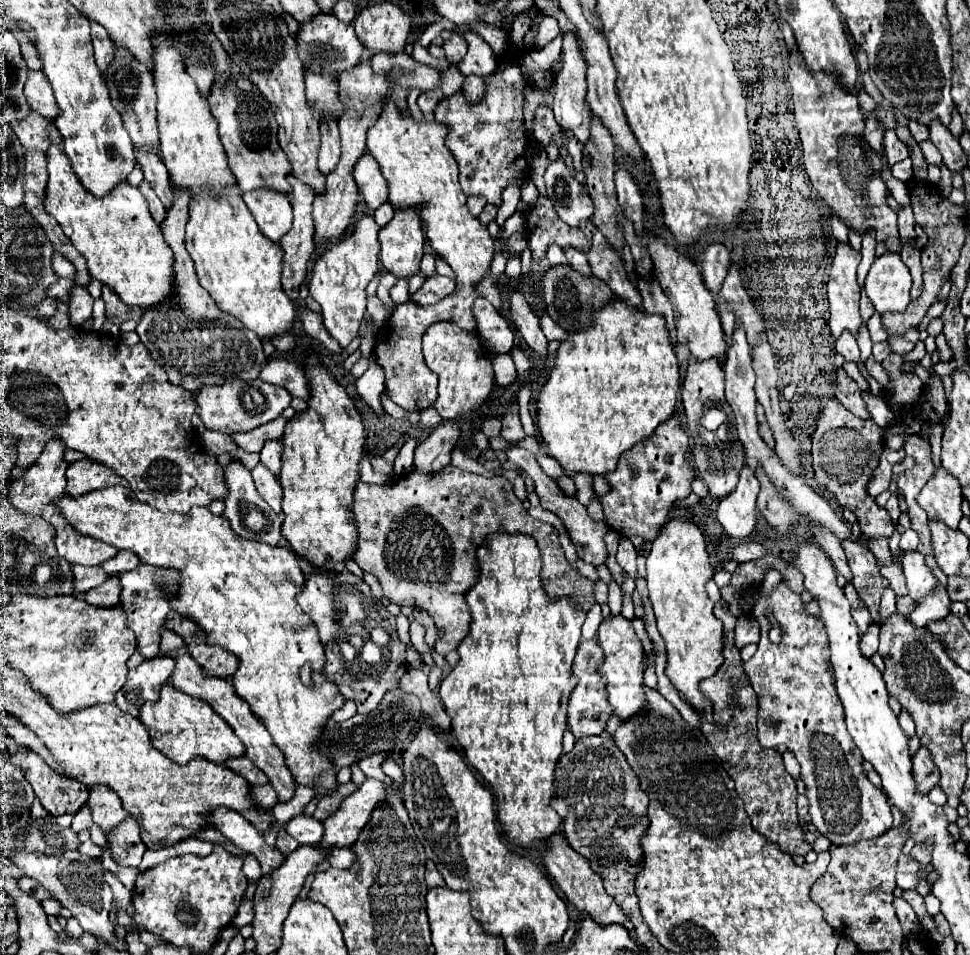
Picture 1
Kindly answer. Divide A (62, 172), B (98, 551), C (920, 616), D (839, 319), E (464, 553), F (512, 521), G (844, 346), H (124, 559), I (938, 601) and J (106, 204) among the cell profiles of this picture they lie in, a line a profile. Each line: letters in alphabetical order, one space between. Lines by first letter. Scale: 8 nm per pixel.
A J
B
C I
D
E F
G
H

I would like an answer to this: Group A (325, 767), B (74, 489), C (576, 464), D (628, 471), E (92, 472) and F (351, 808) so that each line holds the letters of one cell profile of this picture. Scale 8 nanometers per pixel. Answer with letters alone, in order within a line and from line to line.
A
B E
C
D
F

